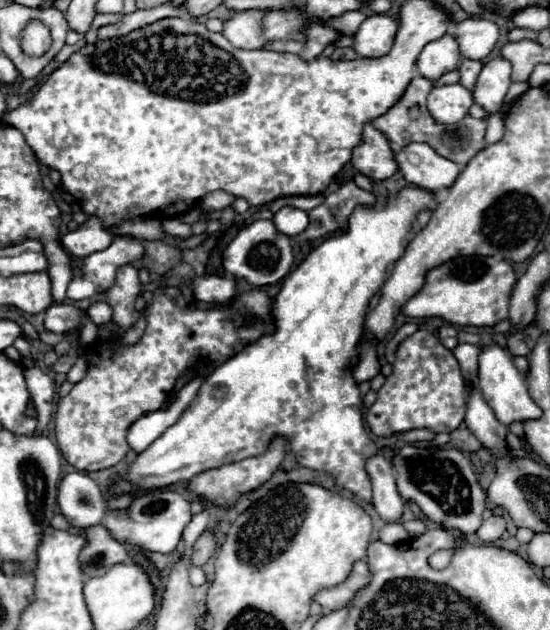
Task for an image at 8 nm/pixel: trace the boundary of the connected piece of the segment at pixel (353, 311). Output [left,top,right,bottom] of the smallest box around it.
[109,186,435,500]

